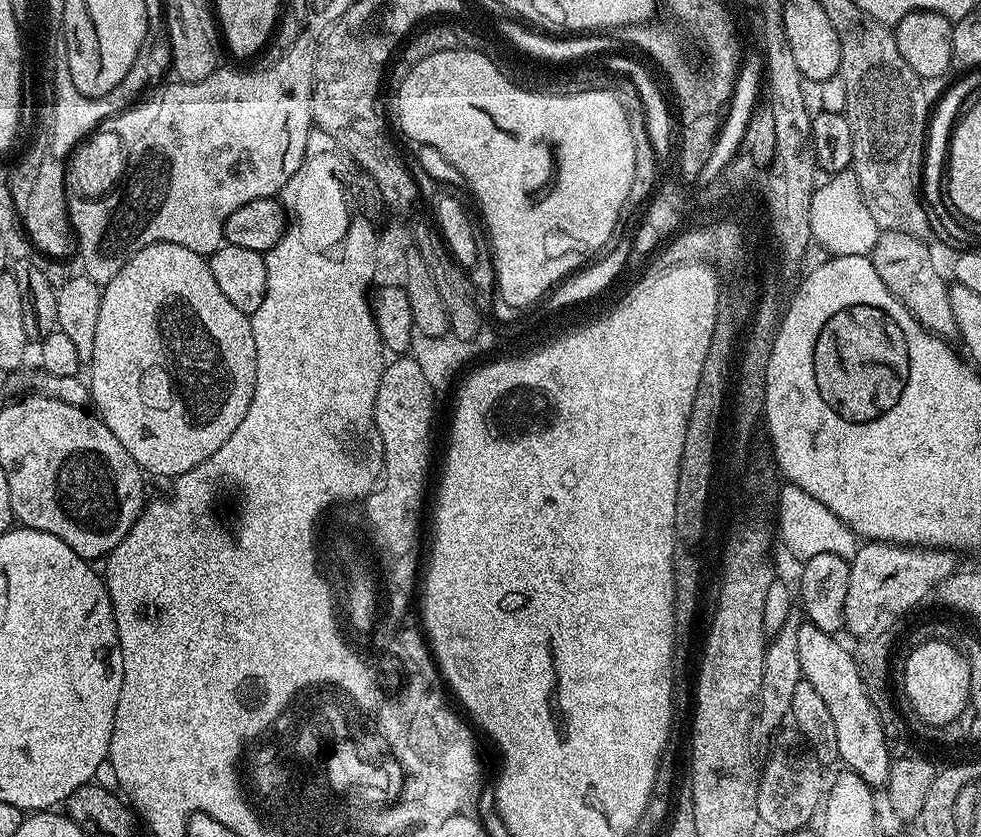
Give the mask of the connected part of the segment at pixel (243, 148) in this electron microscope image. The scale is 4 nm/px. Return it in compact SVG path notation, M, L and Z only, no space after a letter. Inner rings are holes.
M299 40L291 52L286 53L287 55L283 58L275 57L280 68L235 72L232 68L220 66L209 76L202 78L202 82L194 82L193 84L165 83L163 85L165 88L153 100L145 99L129 108L127 112L120 113L119 123L115 124L115 128L122 134L122 155L120 156L122 164L120 164L116 178L104 190L100 190L96 194L72 194L68 200L68 218L72 221L72 229L76 231L78 257L80 256L80 264L84 267L81 268L83 275L89 276L94 283L101 286L108 284L116 277L118 270L122 270L124 263L134 253L151 244L186 246L186 250L194 250L194 254L207 258L216 252L221 244L225 243L226 218L230 218L230 214L234 214L234 210L238 210L238 206L246 206L246 202L254 202L258 198L266 198L267 196L276 198L283 193L286 182L290 182L290 178L298 170L298 166L302 166L306 154L306 138L314 130L312 81L316 75L316 69L311 64L312 40Z

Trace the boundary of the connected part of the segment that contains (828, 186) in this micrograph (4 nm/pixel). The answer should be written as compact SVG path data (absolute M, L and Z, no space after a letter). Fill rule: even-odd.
M845 170L829 175L827 179L812 193L809 210L812 240L820 243L832 256L868 256L880 237L881 229L877 228L862 198L856 173Z

